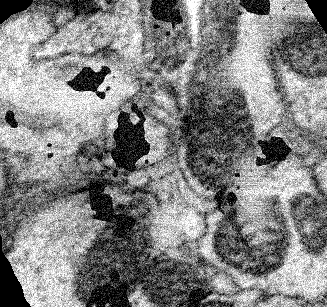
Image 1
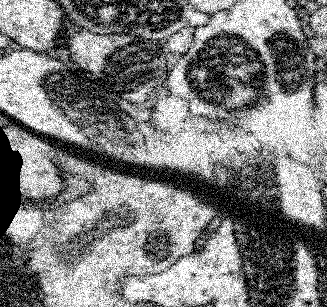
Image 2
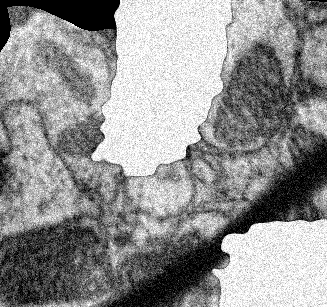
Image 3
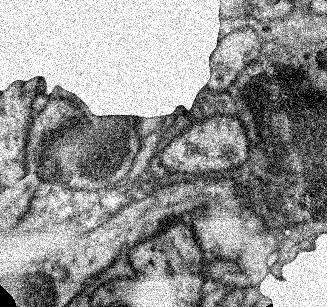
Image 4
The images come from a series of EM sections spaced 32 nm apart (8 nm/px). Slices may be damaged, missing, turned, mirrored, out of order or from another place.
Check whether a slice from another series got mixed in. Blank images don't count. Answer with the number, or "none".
4

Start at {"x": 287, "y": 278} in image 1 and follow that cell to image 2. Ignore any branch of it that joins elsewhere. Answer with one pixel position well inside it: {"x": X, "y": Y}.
{"x": 263, "y": 17}

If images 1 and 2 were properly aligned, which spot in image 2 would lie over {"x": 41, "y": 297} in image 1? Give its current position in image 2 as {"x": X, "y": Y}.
{"x": 10, "y": 95}

